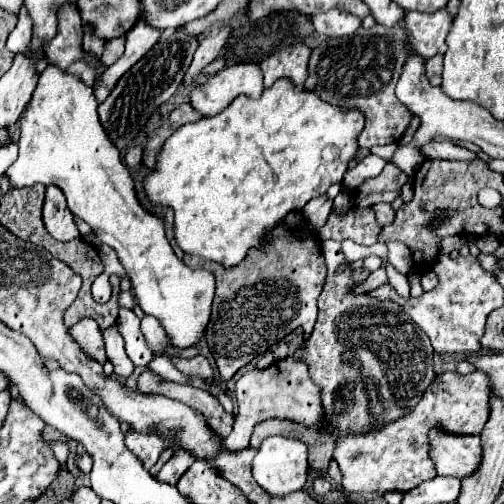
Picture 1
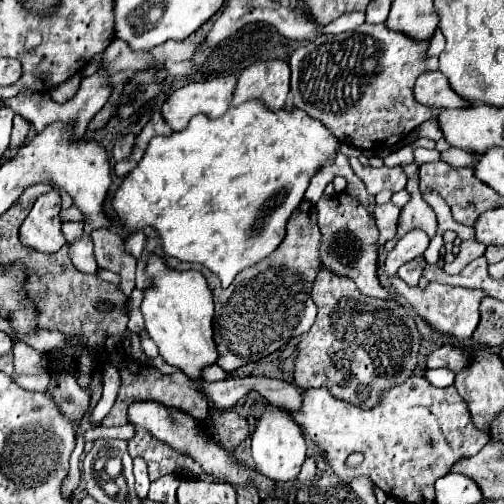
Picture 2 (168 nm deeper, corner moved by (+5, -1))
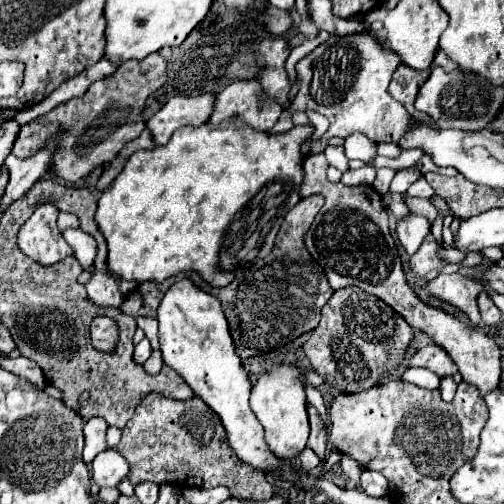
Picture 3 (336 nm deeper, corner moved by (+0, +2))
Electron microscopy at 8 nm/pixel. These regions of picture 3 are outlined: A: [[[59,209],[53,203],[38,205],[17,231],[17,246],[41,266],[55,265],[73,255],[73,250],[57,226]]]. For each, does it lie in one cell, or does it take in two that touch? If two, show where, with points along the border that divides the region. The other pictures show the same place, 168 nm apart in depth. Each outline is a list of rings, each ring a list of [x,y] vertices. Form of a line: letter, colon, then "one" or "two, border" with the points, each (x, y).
A: one

